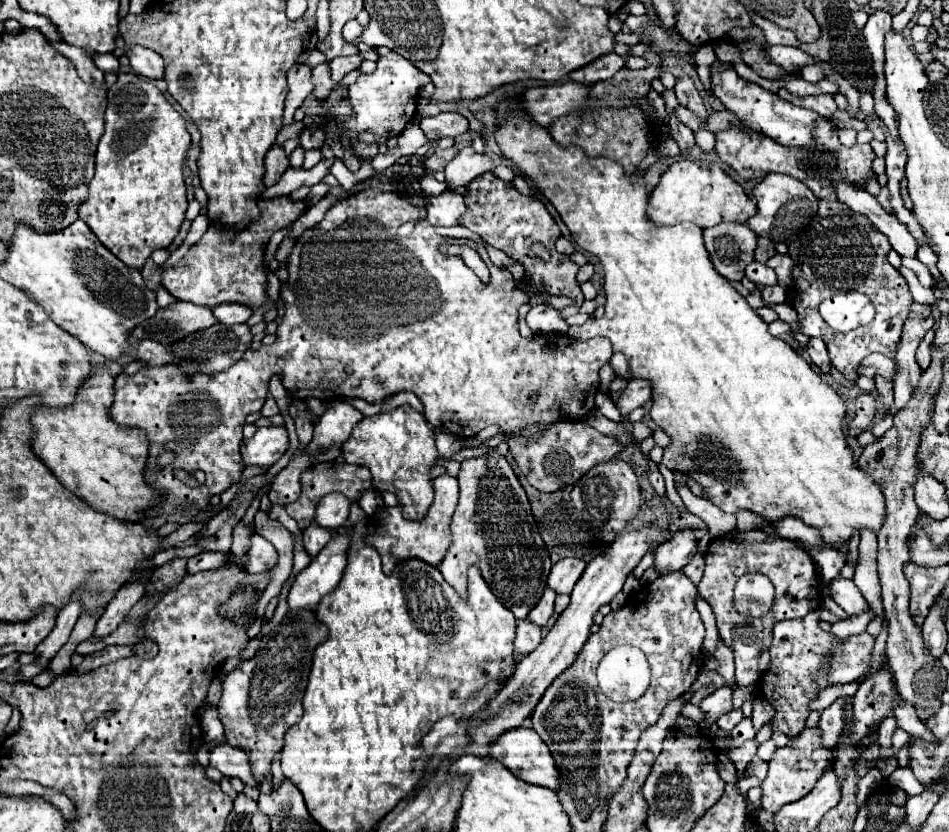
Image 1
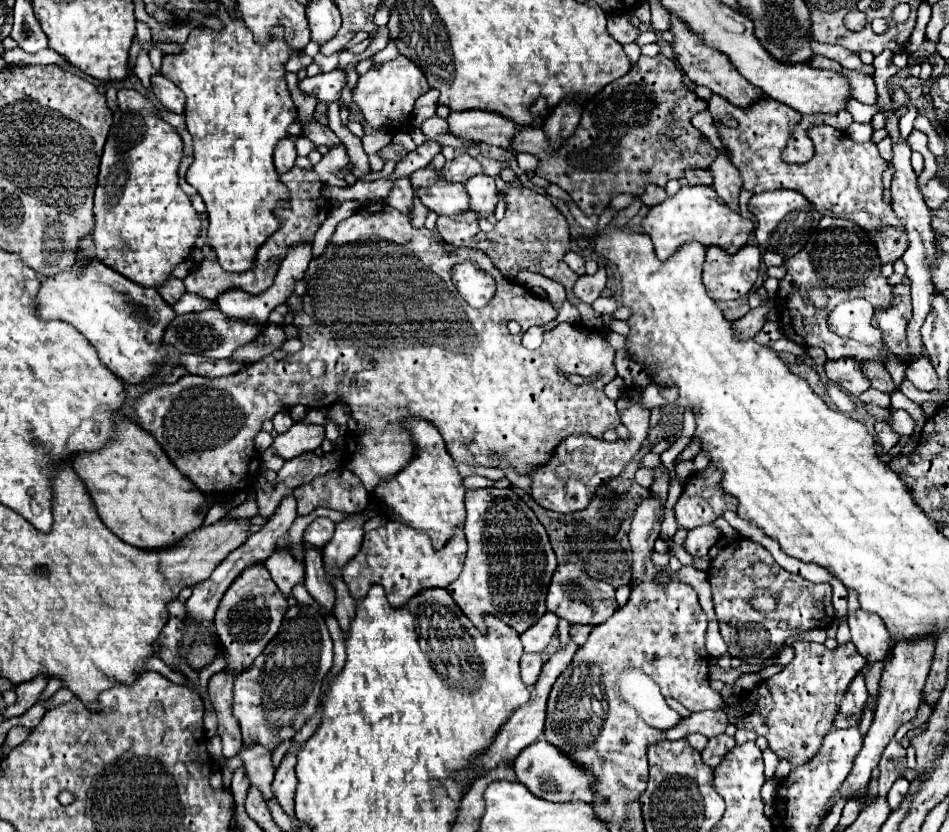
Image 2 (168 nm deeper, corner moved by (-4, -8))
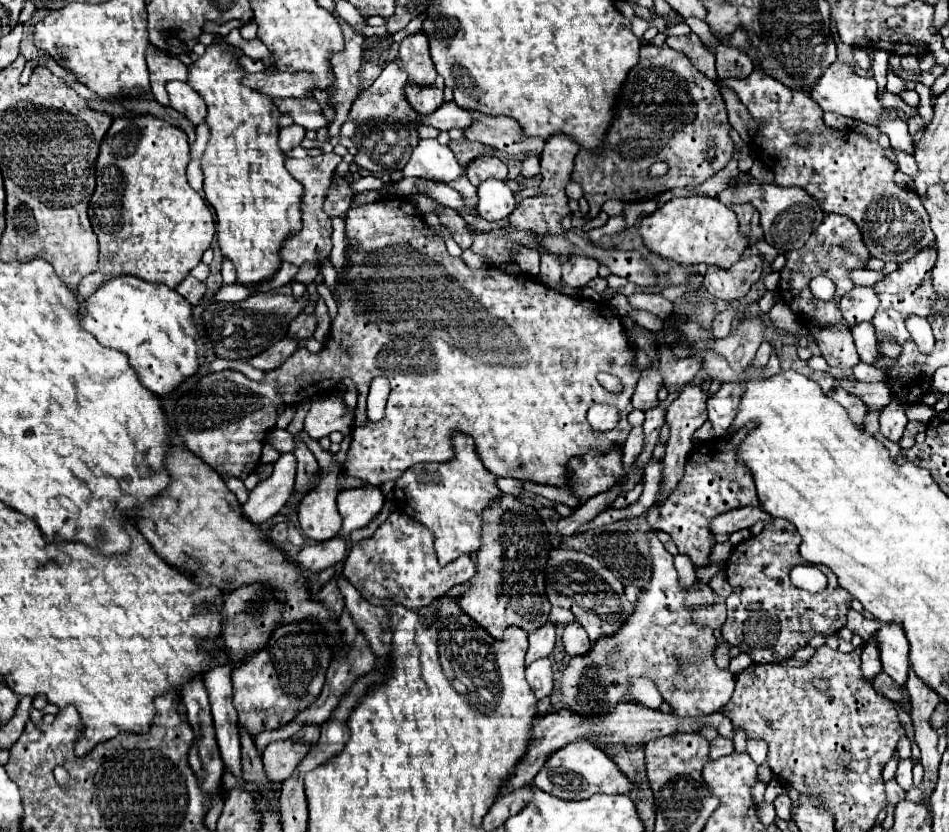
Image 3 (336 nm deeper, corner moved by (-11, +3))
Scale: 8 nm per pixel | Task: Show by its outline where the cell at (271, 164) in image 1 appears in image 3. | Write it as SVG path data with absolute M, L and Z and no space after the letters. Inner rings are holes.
M289 125L289 127L283 127L279 131L279 147L283 153L287 153L289 149L297 147L305 137L305 129L301 125Z

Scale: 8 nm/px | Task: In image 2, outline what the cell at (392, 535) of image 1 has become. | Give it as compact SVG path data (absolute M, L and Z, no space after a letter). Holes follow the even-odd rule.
M386 522L384 526L366 532L360 552L342 570L342 578L350 588L354 598L366 594L370 584L382 584L392 606L404 606L408 598L418 594L422 588L440 586L446 588L458 578L466 558L466 538L462 528L454 528L454 540L444 544L444 548L434 550L430 538L414 528L400 522Z

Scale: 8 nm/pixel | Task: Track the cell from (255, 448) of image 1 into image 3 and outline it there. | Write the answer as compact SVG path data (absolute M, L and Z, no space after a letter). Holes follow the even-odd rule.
M319 397L313 401L307 417L305 417L305 431L313 439L321 439L331 435L333 431L341 431L347 435L353 429L353 413L347 409L343 397Z

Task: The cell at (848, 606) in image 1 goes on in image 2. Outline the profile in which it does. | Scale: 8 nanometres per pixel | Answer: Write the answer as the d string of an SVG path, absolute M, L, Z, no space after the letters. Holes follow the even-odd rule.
M858 608L848 614L852 642L856 650L870 662L882 660L888 654L888 630L880 616Z

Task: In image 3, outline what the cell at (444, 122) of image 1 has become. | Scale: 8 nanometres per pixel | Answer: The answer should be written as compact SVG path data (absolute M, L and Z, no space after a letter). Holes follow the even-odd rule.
M409 81L405 83L405 95L411 103L411 107L419 113L419 115L429 115L435 109L439 109L439 105L443 103L443 91L437 89L435 85L411 85Z

